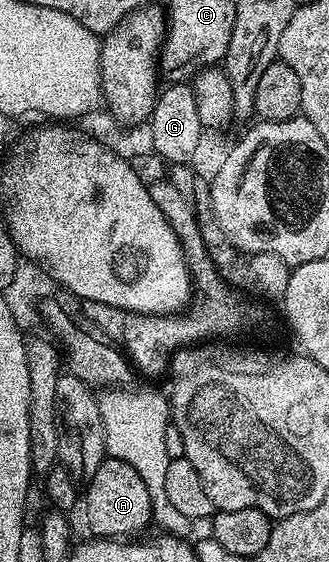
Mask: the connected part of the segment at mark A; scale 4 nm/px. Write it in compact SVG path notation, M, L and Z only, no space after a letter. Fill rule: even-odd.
M107 456L101 463L100 467L96 467L96 471L89 474L87 485L84 485L84 504L87 507L88 527L90 533L98 539L130 539L138 533L147 524L151 524L150 500L148 499L148 487L144 487L144 479L140 479L140 475L136 475L136 470L128 467L128 463L124 463L120 459Z

